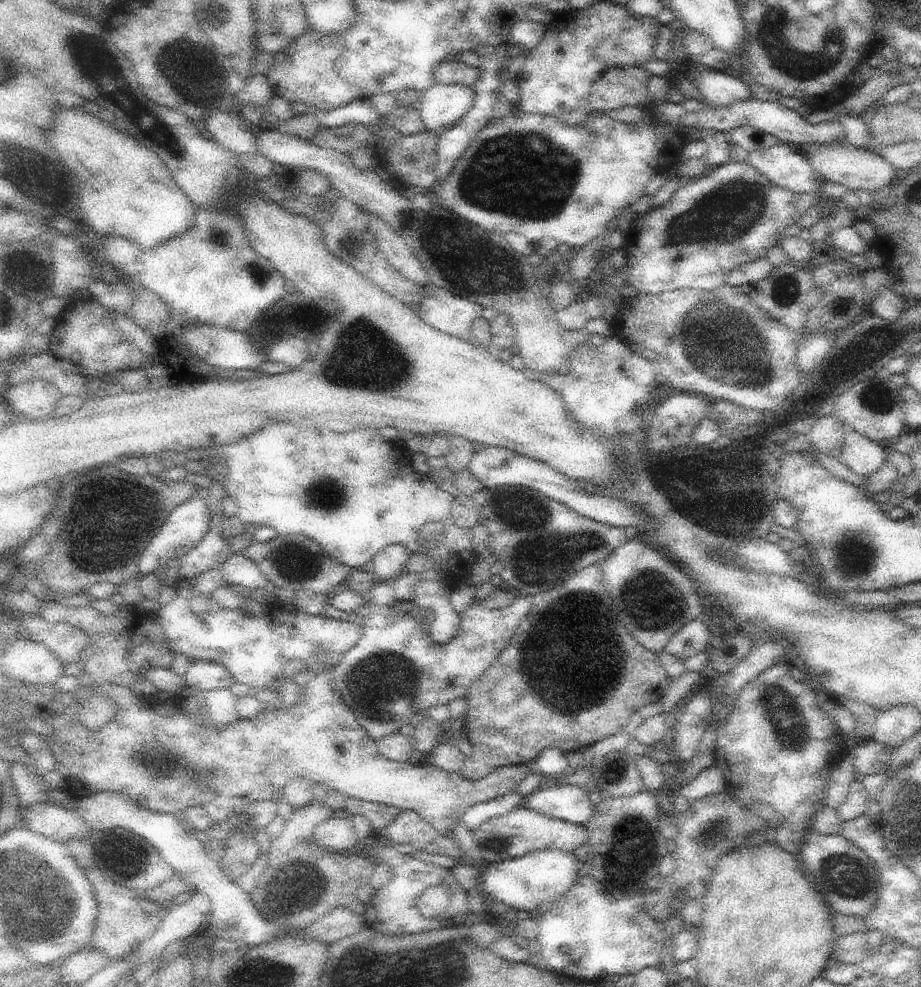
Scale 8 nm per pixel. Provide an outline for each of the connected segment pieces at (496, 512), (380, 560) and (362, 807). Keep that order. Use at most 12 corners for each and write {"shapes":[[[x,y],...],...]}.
{"shapes":[[[488,489],[479,526],[520,596],[636,536],[536,489]],[[388,545],[371,563],[376,579],[392,582],[408,570],[411,550]],[[346,799],[345,808],[382,833],[403,811],[395,806]]]}

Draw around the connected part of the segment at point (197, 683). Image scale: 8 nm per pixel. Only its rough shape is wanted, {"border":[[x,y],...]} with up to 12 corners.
{"border":[[192,660],[184,684],[200,690],[236,683],[217,662]]}

